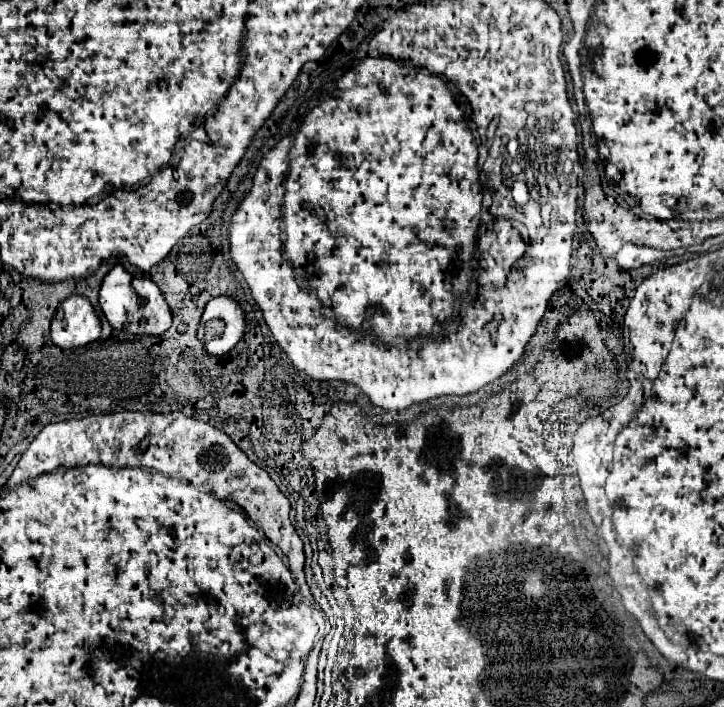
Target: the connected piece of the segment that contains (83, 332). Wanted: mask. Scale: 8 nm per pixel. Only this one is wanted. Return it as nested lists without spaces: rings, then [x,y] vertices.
[[[85,296],[65,298],[53,314],[51,338],[61,348],[79,348],[95,342],[101,334],[101,320]]]

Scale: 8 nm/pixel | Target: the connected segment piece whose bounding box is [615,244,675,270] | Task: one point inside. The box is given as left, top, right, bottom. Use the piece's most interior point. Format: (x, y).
(629, 257)

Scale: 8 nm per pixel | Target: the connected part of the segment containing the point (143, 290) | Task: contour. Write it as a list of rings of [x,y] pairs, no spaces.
[[[115,264],[109,270],[109,274],[103,278],[101,292],[99,292],[99,304],[101,304],[105,318],[115,330],[127,330],[131,334],[163,334],[173,322],[171,308],[165,302],[159,286],[147,278],[131,276],[123,268],[123,264]]]

